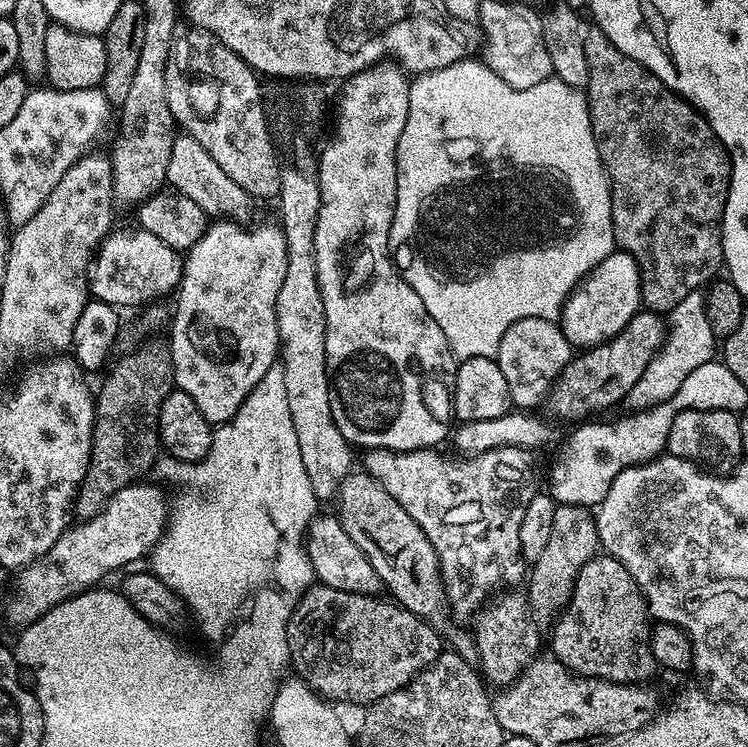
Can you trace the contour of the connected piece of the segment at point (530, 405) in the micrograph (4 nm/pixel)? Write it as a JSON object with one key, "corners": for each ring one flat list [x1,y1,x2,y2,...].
{"corners":[[522,318,518,322,514,322,510,326,510,330,506,330,506,334,502,334,502,342,498,346,498,354,494,359,506,378,506,386,510,390,513,405,520,410,532,410,535,409,534,406,539,400,541,403,551,392,552,385,556,383,556,379,572,360,573,355,572,344,562,334,557,321,546,318]]}

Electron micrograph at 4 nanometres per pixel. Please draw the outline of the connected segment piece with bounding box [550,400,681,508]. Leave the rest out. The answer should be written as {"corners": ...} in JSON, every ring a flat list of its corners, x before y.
{"corners":[[667,400,650,408,627,413,616,422,584,422,562,444,552,466,550,495,559,504,598,506,614,478,626,468,648,463,667,447,671,423,681,411]]}

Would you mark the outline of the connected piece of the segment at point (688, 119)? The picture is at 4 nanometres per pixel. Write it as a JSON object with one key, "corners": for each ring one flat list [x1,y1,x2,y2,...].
{"corners":[[595,26,589,27,584,33,584,45,586,46,586,70,588,71,588,86,586,95,588,98,588,113,590,114,590,126,594,134,594,142,598,146,600,161,604,164,604,173,608,176,608,183,612,189,612,225,614,226,614,238,619,251,628,252,634,258,634,262,640,268,640,303,647,311,657,314,667,314,686,298,686,294,703,289,717,275,716,271,724,268,724,247,722,246,722,234,720,224,724,221,724,207,728,201,728,191,732,181,732,161,730,154,724,148,724,143,714,134,714,130,708,124,707,118,687,100,683,100,677,92,671,92,656,75,646,66,634,62,606,34]]}

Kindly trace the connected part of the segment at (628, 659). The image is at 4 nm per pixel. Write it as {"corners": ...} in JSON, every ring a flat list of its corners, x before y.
{"corners":[[598,554,582,570,572,601,560,613,552,632,552,652,577,676,613,680,615,684,648,682,658,665,652,656,653,625,644,594,630,578,630,570,613,556]]}

